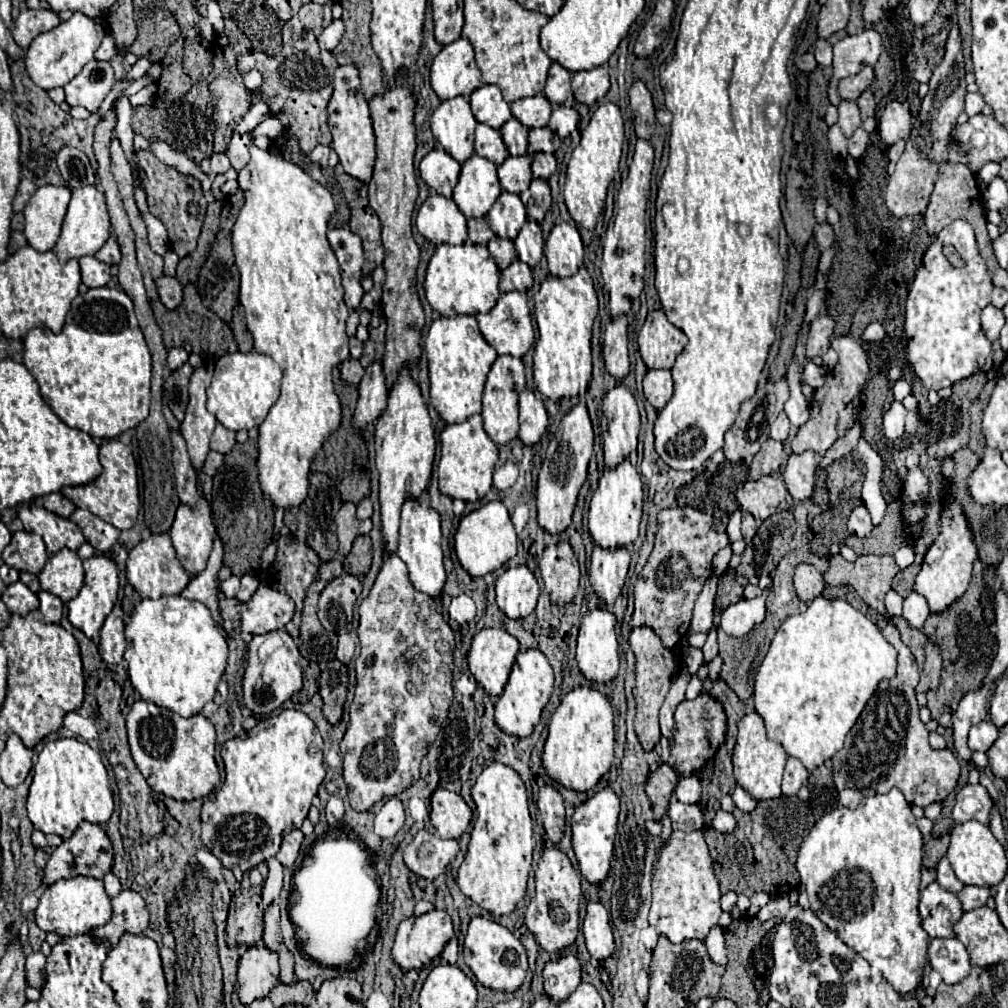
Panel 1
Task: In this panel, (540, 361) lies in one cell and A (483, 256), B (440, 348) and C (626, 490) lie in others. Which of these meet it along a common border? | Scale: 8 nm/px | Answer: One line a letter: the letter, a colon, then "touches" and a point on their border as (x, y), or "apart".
A: apart
B: apart
C: apart

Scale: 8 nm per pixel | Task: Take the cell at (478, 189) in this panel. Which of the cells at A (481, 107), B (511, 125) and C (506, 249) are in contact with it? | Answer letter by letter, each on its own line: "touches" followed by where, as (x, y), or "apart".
A: apart
B: apart
C: apart

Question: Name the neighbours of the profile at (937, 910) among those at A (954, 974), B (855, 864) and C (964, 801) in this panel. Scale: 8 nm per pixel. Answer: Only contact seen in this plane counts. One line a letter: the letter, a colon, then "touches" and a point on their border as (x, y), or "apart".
A: touches (942, 937)
B: touches (919, 917)
C: apart

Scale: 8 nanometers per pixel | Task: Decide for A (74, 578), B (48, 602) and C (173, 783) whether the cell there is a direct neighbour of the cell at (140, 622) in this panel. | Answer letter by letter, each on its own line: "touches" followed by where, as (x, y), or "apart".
A: apart
B: apart
C: touches (170, 709)

